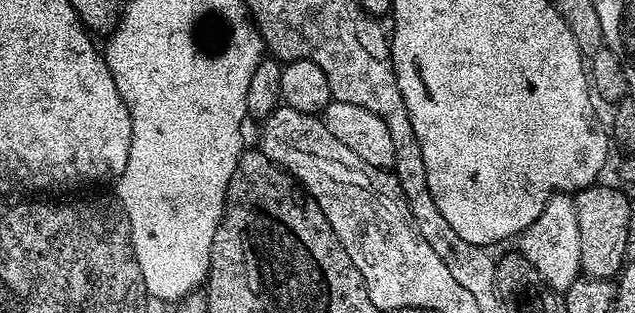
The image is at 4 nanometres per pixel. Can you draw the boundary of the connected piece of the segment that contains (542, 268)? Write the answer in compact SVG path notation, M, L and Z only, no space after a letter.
M559 194L540 210L540 218L520 234L520 251L548 287L564 294L582 272L580 262L580 226L576 222L576 206L569 195Z

